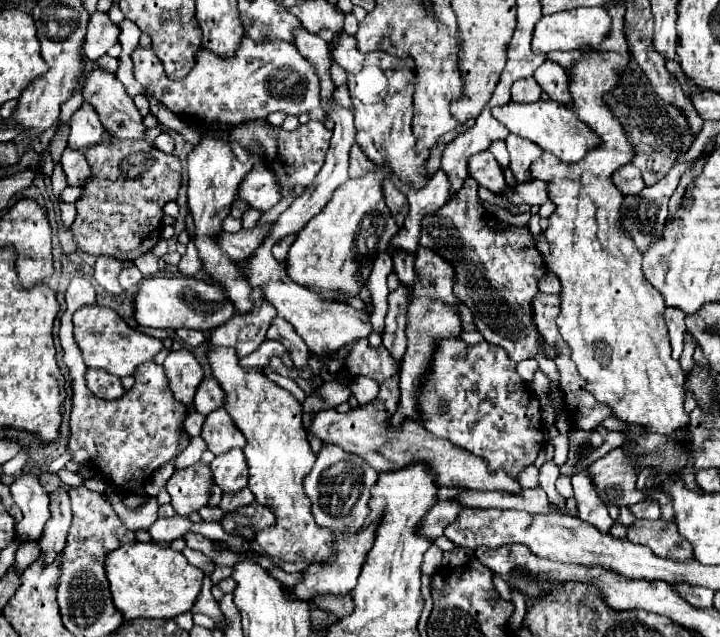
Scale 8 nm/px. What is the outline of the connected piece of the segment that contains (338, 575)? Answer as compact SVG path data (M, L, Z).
M364 529L354 535L338 535L336 533L336 543L338 543L338 557L334 563L326 565L310 565L302 573L302 581L294 587L294 595L302 601L310 601L314 593L334 593L334 595L348 595L350 589L354 589L354 583L358 579L358 571L364 563L366 551L370 551L374 541L374 529Z

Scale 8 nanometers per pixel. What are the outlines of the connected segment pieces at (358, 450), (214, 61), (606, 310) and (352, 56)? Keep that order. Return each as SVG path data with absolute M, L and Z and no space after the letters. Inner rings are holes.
M396 375L380 385L380 393L372 403L350 409L346 413L338 413L336 409L320 411L312 417L306 431L310 435L320 437L322 443L338 445L344 451L358 455L378 473L396 471L404 465L424 461L438 475L438 485L456 485L456 487L466 487L466 489L476 489L476 491L486 491L486 489L510 491L510 493L520 491L520 483L516 479L512 479L510 475L506 475L504 471L498 471L494 475L488 473L484 459L480 459L460 447L454 447L446 439L434 437L422 425L418 425L414 421L406 421L402 427L396 427L396 429L386 429L386 419L396 411L398 399L400 399L400 391L398 391L398 375Z
M244 37L238 51L234 51L234 59L218 59L218 55L210 55L210 51L200 49L192 71L180 81L166 75L152 45L138 45L132 53L132 61L136 79L152 97L156 97L172 113L186 115L186 119L200 123L238 125L250 119L264 119L274 111L300 115L320 105L320 83L312 65L306 63L298 49L286 41L274 39L262 45Z
M608 3L606 9L612 15L612 31L606 41L598 47L602 53L594 53L584 57L572 67L570 73L570 93L574 103L570 105L576 115L590 125L602 139L598 149L590 151L580 163L562 163L554 155L544 153L532 165L532 175L536 179L548 181L550 199L556 203L556 211L550 215L550 225L546 229L546 241L550 243L552 255L546 259L546 265L552 273L558 275L562 283L562 309L556 319L562 339L572 349L572 361L576 363L580 375L588 381L588 391L602 403L612 409L612 415L626 421L644 425L644 433L664 433L670 435L678 429L684 429L690 421L688 413L684 411L684 371L678 361L672 359L668 329L662 319L664 315L664 299L662 295L646 281L642 271L642 255L638 253L634 241L628 233L620 229L620 203L624 195L614 187L612 173L632 161L632 145L628 143L622 125L614 119L602 101L602 95L610 91L618 83L618 75L630 61L628 43L624 39L624 7Z
M346 31L338 33L332 41L332 59L338 63L346 73L348 73L348 89L350 89L350 99L354 107L354 123L356 123L356 143L362 147L362 151L368 155L370 161L374 163L388 163L394 173L400 175L402 181L412 181L414 187L422 187L426 181L422 177L424 171L424 161L428 155L420 155L414 151L416 139L412 135L412 115L414 115L414 101L410 95L414 95L414 67L410 67L410 59L386 55L384 51L374 51L370 55L362 55L358 51L358 43L354 43L354 35L348 35Z

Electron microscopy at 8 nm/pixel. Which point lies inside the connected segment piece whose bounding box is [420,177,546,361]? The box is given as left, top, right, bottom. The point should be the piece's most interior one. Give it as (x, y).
(498, 269)

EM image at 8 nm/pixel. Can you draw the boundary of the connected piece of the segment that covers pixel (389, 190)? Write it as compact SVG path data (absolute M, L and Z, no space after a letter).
M386 179L384 181L384 197L386 197L386 205L392 211L392 217L396 219L398 227L402 227L404 219L406 219L406 211L410 211L408 203L406 203L406 195L400 193L398 189L394 189L394 185Z

